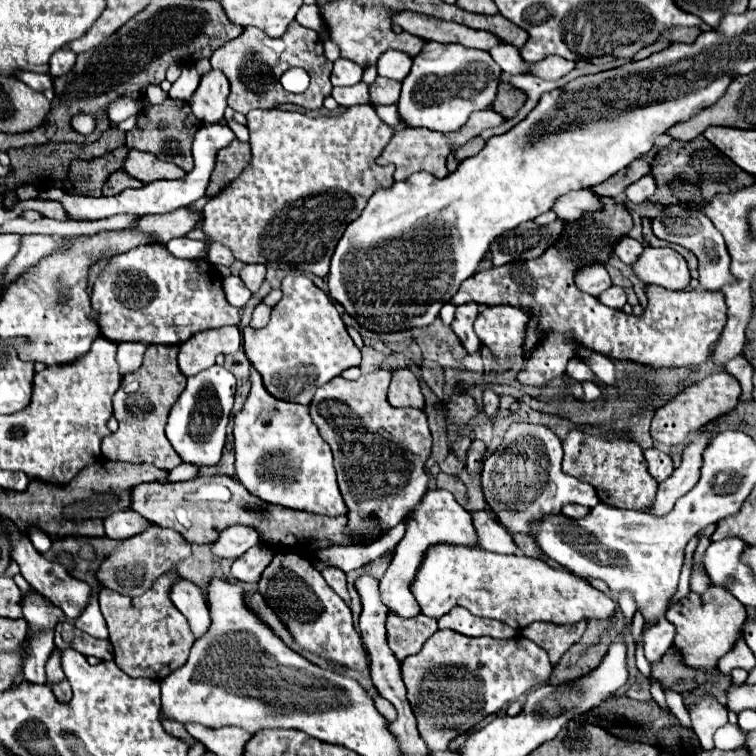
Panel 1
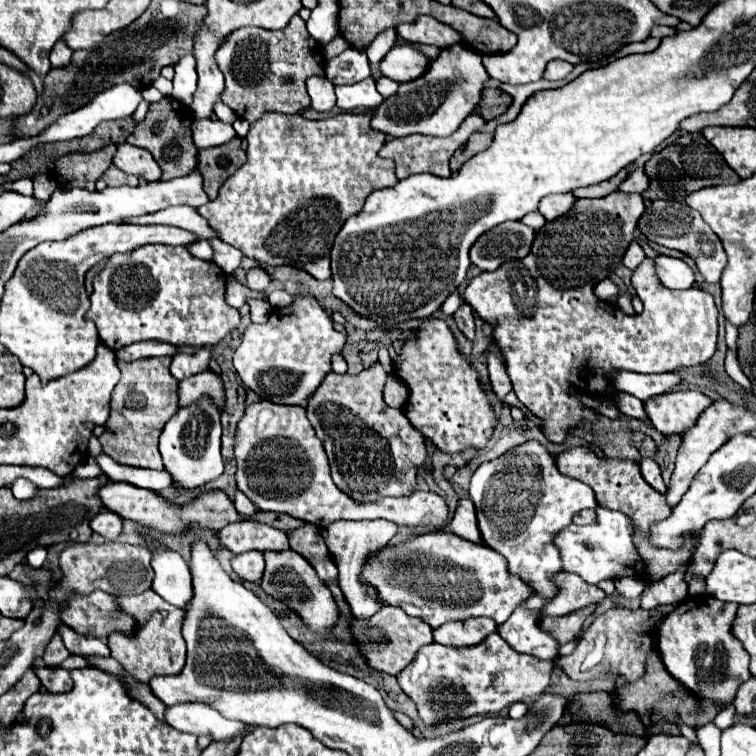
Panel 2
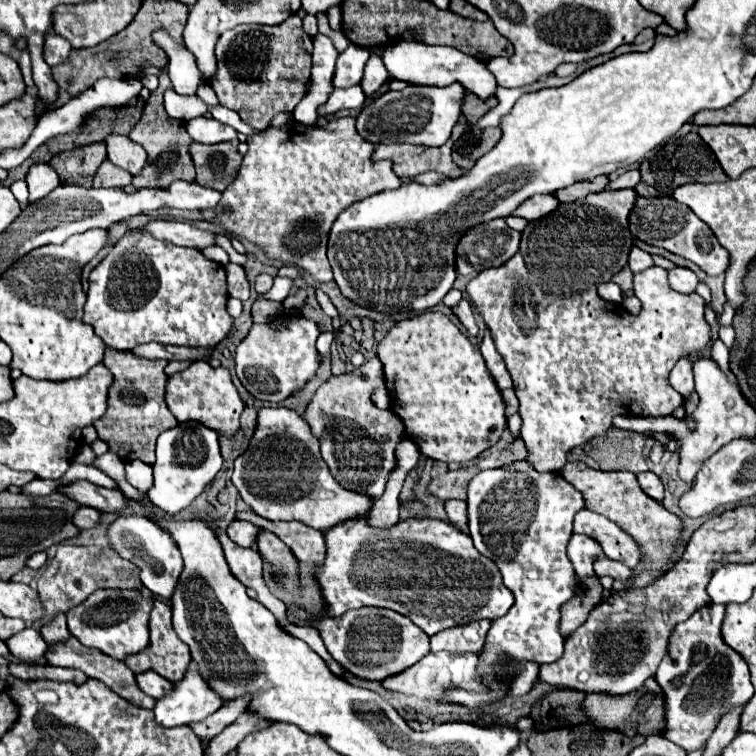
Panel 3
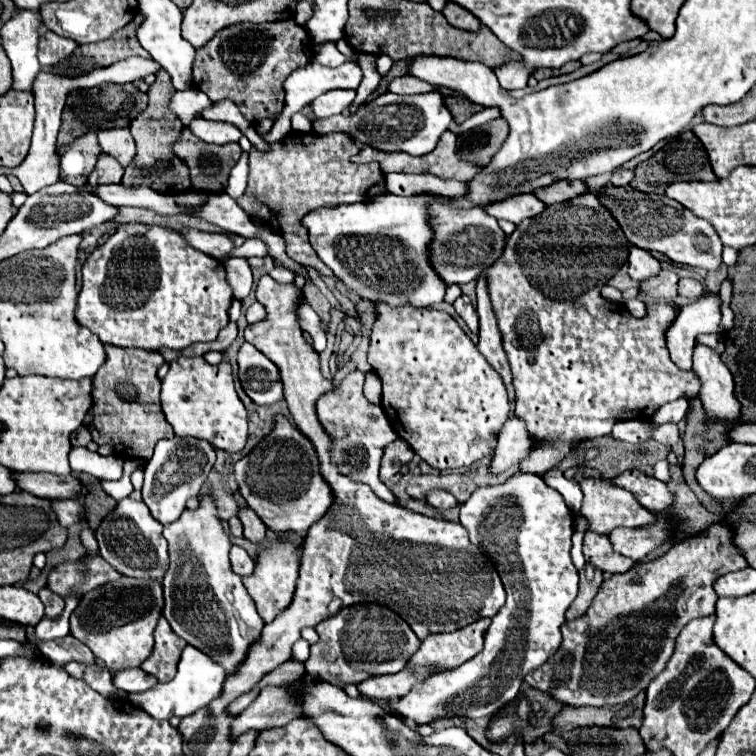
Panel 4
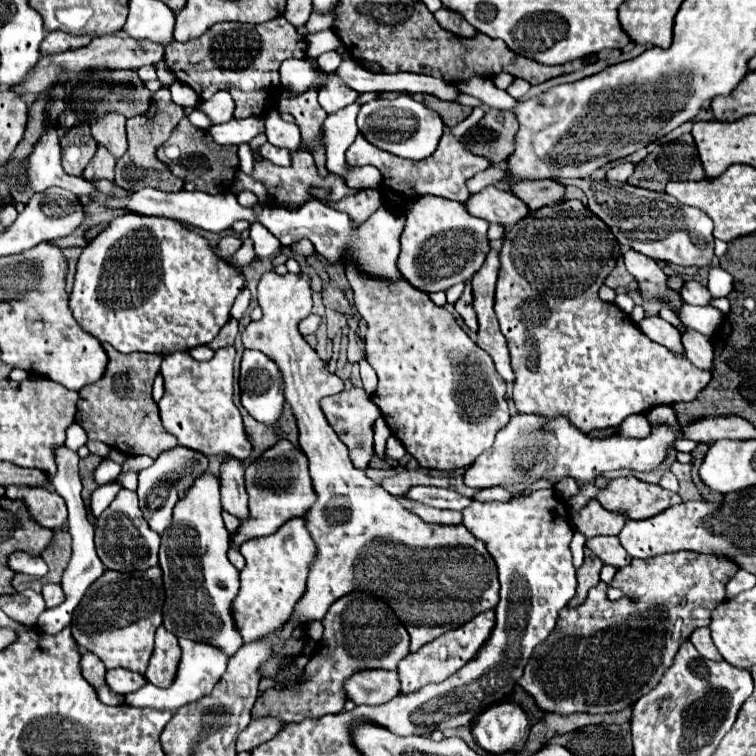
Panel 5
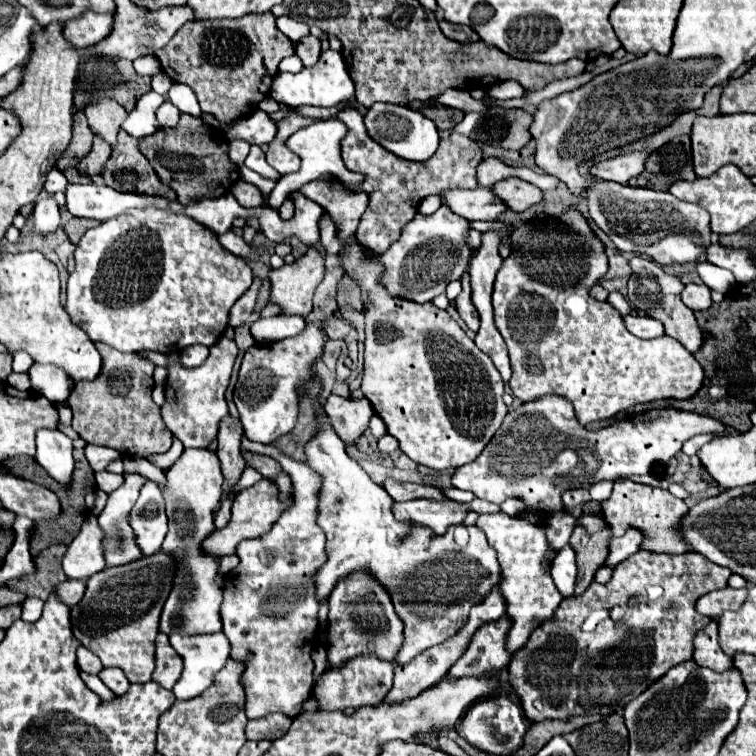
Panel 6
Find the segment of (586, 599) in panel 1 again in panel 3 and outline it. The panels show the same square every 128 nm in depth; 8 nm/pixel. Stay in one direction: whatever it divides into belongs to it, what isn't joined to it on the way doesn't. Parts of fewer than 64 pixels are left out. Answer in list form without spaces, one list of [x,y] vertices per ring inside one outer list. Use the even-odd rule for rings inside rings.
[[[370,512],[360,514],[352,520],[344,520],[324,532],[326,558],[324,564],[320,564],[320,568],[312,572],[320,584],[322,598],[326,602],[326,610],[322,616],[336,618],[352,608],[380,606],[408,616],[420,630],[432,636],[440,630],[470,624],[474,620],[496,620],[504,616],[514,604],[512,592],[502,584],[498,566],[492,564],[490,558],[482,556],[474,548],[472,538],[460,532],[456,526],[436,518],[414,516],[396,522],[392,528],[372,528],[368,524],[368,518]]]

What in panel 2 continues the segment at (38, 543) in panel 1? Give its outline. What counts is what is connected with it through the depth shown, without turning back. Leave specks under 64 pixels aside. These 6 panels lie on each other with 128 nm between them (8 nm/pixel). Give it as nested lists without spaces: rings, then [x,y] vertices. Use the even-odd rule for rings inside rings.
[[[36,548],[36,550],[28,552],[28,556],[26,556],[26,564],[32,566],[32,568],[40,568],[44,564],[44,560],[46,560],[46,550],[44,548]]]

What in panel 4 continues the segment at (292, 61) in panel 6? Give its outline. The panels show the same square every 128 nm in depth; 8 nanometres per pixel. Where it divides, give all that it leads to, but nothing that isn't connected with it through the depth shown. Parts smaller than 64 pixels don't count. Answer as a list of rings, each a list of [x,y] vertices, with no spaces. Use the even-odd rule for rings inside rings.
[[[346,62],[338,68],[326,68],[322,64],[310,64],[306,68],[296,68],[296,72],[292,72],[288,76],[288,80],[284,80],[284,92],[286,92],[286,106],[282,110],[282,116],[276,120],[276,124],[272,126],[272,130],[264,136],[266,142],[280,142],[288,132],[290,132],[290,116],[300,112],[304,106],[308,106],[316,96],[328,92],[328,90],[336,90],[336,88],[352,88],[356,90],[360,86],[362,80],[362,72],[360,66],[354,62]]]

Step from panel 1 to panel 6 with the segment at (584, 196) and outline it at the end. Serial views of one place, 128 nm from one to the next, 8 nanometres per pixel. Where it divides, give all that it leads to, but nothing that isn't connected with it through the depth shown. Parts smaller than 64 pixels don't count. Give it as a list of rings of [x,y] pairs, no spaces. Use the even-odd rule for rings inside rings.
[[[490,188],[444,190],[440,198],[446,208],[466,220],[496,220],[506,210]]]

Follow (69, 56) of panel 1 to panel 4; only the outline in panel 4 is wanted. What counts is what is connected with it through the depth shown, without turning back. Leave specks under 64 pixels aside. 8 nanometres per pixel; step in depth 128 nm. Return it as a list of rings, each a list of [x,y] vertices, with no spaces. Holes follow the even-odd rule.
[[[48,30],[40,38],[40,44],[38,44],[38,58],[40,58],[42,68],[44,70],[52,68],[56,62],[68,58],[76,48],[78,48],[78,44],[72,38],[62,38]]]

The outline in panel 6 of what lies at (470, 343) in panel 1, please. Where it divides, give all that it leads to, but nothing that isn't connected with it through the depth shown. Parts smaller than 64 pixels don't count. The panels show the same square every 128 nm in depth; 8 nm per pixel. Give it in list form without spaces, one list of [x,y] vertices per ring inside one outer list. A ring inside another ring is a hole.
[[[464,272],[464,276],[460,278],[462,282],[462,292],[460,296],[456,298],[456,310],[460,314],[460,318],[466,322],[466,326],[472,330],[472,332],[478,332],[478,326],[480,326],[480,320],[478,320],[478,312],[472,304],[472,298],[470,298],[470,280],[468,280],[468,272]]]

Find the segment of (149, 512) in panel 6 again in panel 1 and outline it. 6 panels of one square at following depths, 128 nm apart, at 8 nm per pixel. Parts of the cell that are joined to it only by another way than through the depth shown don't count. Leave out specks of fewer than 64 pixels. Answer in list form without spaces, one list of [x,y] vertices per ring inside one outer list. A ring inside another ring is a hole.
[[[212,366],[188,378],[186,390],[172,406],[166,424],[168,442],[182,458],[182,462],[194,464],[198,468],[216,466],[220,462],[226,440],[226,424],[234,404],[234,388],[236,388],[236,378],[224,366]]]

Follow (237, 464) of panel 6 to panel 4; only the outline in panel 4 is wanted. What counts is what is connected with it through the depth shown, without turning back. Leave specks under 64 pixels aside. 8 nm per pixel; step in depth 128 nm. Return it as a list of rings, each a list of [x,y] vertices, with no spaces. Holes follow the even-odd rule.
[[[242,506],[238,508],[238,518],[244,526],[244,536],[254,542],[254,544],[262,544],[266,540],[266,526],[262,524],[262,520],[256,516],[256,512],[252,512],[250,508]]]

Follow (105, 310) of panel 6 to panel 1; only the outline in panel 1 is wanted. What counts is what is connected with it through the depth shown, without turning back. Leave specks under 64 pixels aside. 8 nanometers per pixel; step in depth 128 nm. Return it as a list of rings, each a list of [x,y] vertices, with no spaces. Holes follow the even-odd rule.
[[[146,244],[134,248],[126,254],[112,256],[104,270],[100,272],[92,290],[92,308],[98,312],[98,326],[106,340],[114,342],[142,342],[142,344],[184,344],[196,332],[238,326],[240,312],[230,306],[224,290],[222,276],[218,268],[206,260],[182,260],[168,252],[164,244]]]

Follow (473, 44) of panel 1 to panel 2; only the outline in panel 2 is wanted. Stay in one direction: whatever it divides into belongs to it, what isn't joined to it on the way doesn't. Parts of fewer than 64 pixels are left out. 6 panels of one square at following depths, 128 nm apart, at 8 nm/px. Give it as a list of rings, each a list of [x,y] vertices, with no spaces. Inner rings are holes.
[[[418,16],[412,24],[398,26],[398,38],[414,44],[434,44],[438,48],[446,48],[456,44],[460,34],[446,24],[440,24],[432,16]]]

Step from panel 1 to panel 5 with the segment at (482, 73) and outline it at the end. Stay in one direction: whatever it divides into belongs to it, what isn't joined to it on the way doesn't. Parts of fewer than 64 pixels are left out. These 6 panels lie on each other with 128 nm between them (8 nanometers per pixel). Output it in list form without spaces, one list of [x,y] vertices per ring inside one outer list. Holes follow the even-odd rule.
[[[402,94],[394,100],[372,100],[364,104],[358,112],[358,128],[370,144],[410,160],[428,158],[436,150],[440,136],[444,132],[440,116],[434,110],[426,108],[422,102],[412,100],[408,94]]]

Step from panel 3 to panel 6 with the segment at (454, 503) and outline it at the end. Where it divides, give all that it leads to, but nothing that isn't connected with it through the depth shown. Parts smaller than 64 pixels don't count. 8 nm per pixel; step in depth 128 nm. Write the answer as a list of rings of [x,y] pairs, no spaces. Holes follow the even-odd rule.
[[[384,480],[382,488],[392,496],[392,500],[414,500],[414,498],[434,498],[434,500],[446,500],[438,488],[426,486],[426,484],[412,484],[412,482],[400,482],[400,480]],[[480,498],[472,500],[472,502],[470,502],[470,506],[472,506],[472,510],[474,510],[474,512],[478,512],[478,514],[502,512],[502,508],[500,508],[500,506],[496,506],[496,504],[492,504],[492,502],[486,502],[486,500],[480,500]]]

